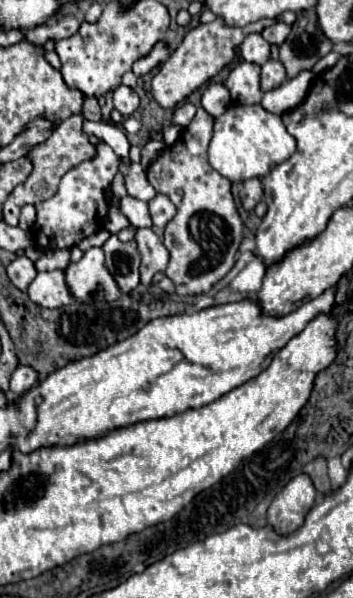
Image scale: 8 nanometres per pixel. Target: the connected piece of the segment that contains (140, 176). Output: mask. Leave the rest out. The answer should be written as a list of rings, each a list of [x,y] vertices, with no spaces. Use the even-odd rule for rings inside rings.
[[[131,162],[129,166],[123,166],[121,164],[121,174],[125,176],[127,192],[133,198],[139,198],[139,200],[149,202],[157,194],[153,190],[153,186],[147,182],[147,174],[145,174],[145,168],[141,164],[135,164],[135,162]]]

